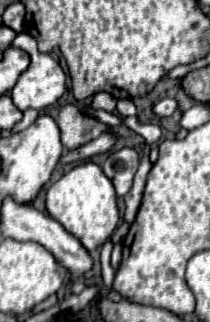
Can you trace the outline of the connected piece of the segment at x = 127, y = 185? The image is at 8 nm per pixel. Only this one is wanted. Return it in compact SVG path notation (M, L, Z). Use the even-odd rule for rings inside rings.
M130 147L110 153L108 159L104 161L102 169L104 169L106 177L112 181L118 195L126 195L132 189L132 179L136 175L138 163L140 163L140 157Z

